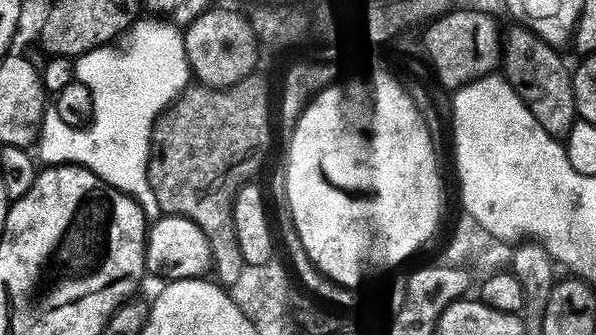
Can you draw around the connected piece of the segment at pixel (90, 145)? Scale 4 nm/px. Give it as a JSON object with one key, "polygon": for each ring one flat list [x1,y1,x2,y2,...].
{"polygon":[[148,17,149,19,138,18,123,35,125,44,122,47,118,45,106,45,96,47,86,53,86,55,78,55,75,59,75,79,76,82,87,85,87,89,93,98,93,117,91,122,84,129,78,130,76,133,65,133,69,135,61,135,57,139,57,143,38,142,35,147,36,154,41,154,40,162,45,165,56,165,59,163,76,163,78,167,86,167,91,173,95,173,107,185,111,185,115,189,119,189,123,194,129,195,140,205,145,214,146,220,152,221,161,218,163,212,159,201,155,201,155,193,151,193,151,185,149,184,149,148,153,138,153,124,157,121,157,116,185,90,191,83,191,72,189,62,185,53,185,36,179,30,178,24,170,23,161,17]]}

